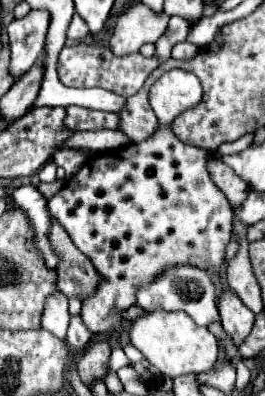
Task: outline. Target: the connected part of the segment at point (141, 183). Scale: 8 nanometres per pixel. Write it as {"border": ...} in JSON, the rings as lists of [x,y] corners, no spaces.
{"border":[[[170,70],[168,74],[164,74],[164,78],[160,78],[160,80],[150,88],[150,104],[152,104],[152,108],[154,108],[154,112],[156,112],[156,116],[158,116],[158,130],[156,130],[150,138],[146,138],[146,140],[142,140],[142,142],[132,142],[132,144],[128,144],[128,146],[124,146],[124,148],[118,148],[118,150],[96,152],[94,156],[90,156],[90,160],[88,160],[72,178],[68,178],[68,180],[64,182],[62,190],[60,190],[54,198],[48,200],[48,210],[50,210],[50,214],[68,230],[68,234],[70,234],[72,242],[76,244],[76,248],[78,248],[82,254],[86,254],[86,256],[90,258],[92,266],[96,268],[96,272],[98,272],[100,278],[102,278],[100,286],[98,286],[88,298],[82,300],[82,312],[80,312],[84,324],[86,324],[88,330],[94,332],[94,334],[104,334],[104,332],[110,332],[112,328],[120,328],[120,322],[122,322],[120,312],[126,310],[126,308],[130,308],[130,306],[134,306],[134,304],[136,304],[136,292],[138,292],[142,286],[152,284],[160,274],[164,274],[164,270],[168,270],[168,266],[192,264],[192,266],[200,266],[200,270],[208,270],[210,276],[216,276],[216,274],[220,272],[222,264],[224,264],[226,246],[230,244],[232,216],[234,216],[234,214],[232,214],[232,206],[230,206],[228,198],[226,198],[224,192],[212,182],[212,176],[210,176],[210,172],[208,172],[208,158],[218,158],[218,160],[220,160],[220,154],[214,152],[214,150],[210,152],[210,150],[204,150],[204,148],[198,148],[198,146],[190,146],[190,144],[180,142],[180,140],[176,138],[176,134],[172,132],[172,128],[170,128],[174,116],[180,114],[180,110],[192,108],[192,106],[200,100],[200,96],[202,96],[202,88],[200,88],[200,82],[198,82],[198,78],[196,78],[194,74],[184,72],[184,70]]]}

